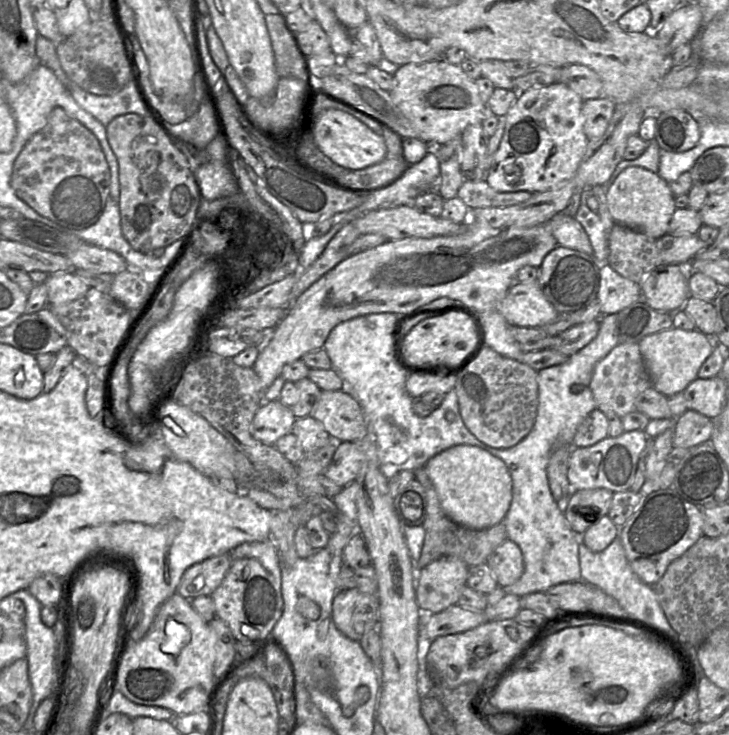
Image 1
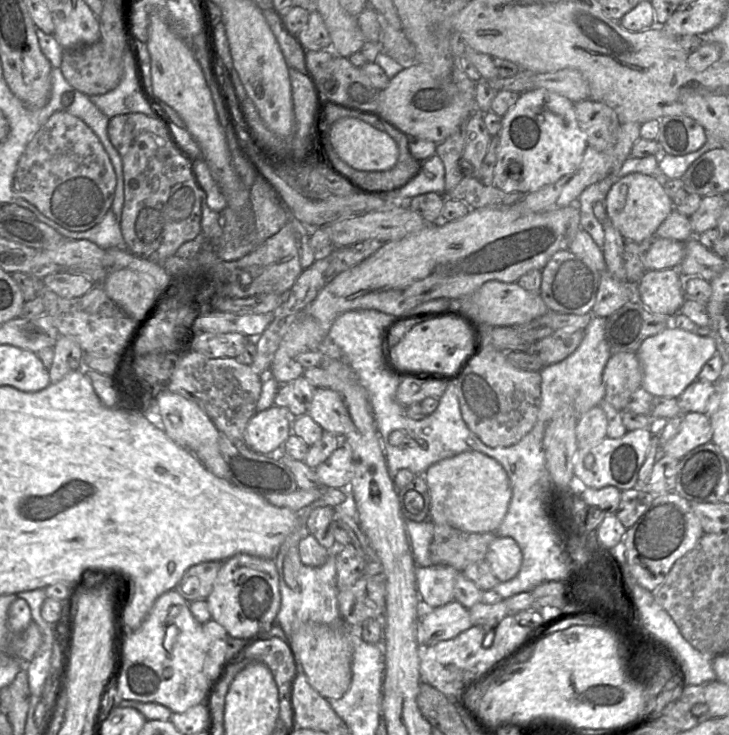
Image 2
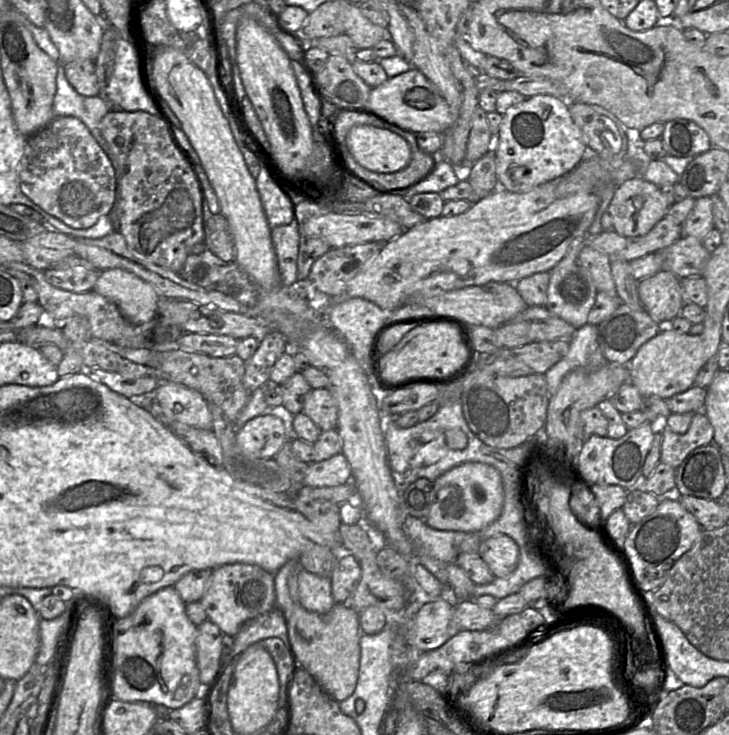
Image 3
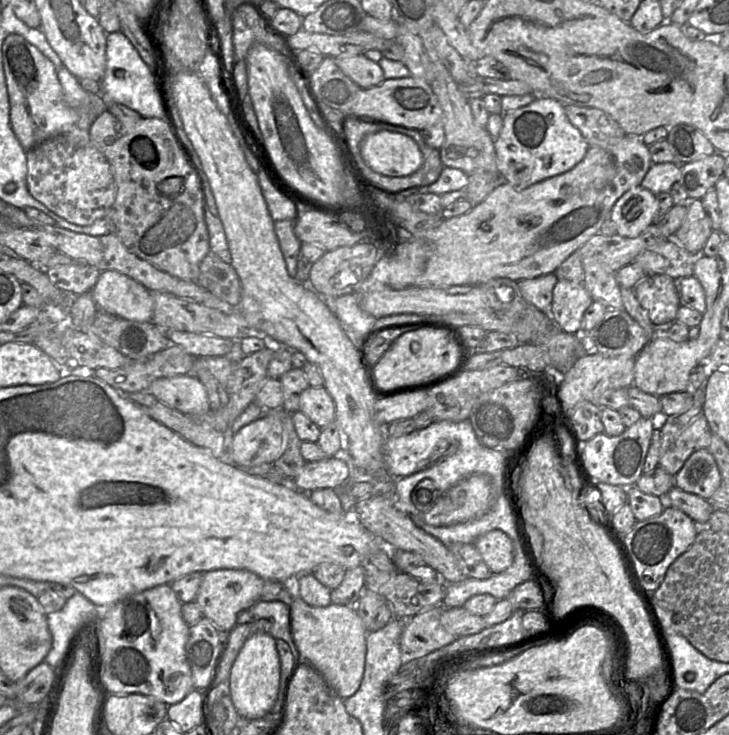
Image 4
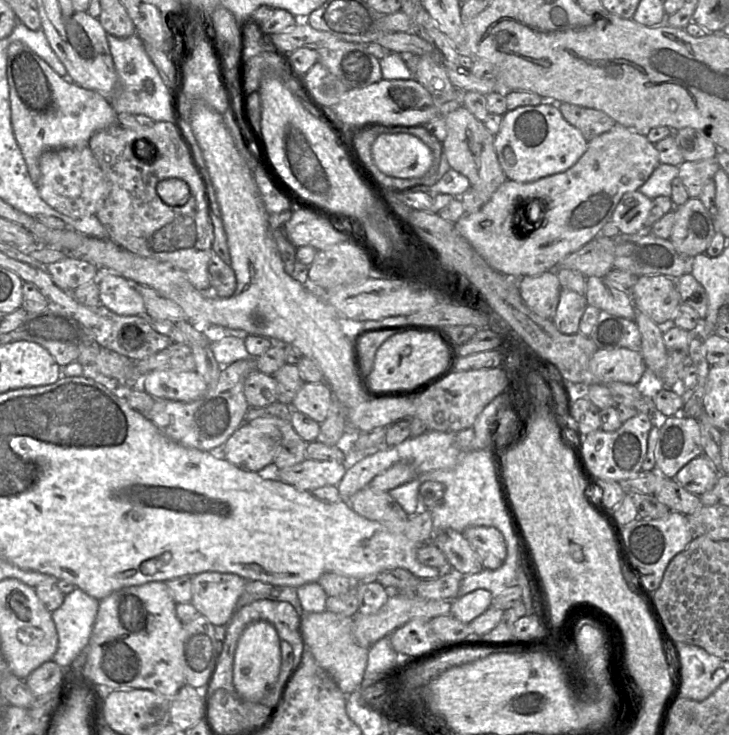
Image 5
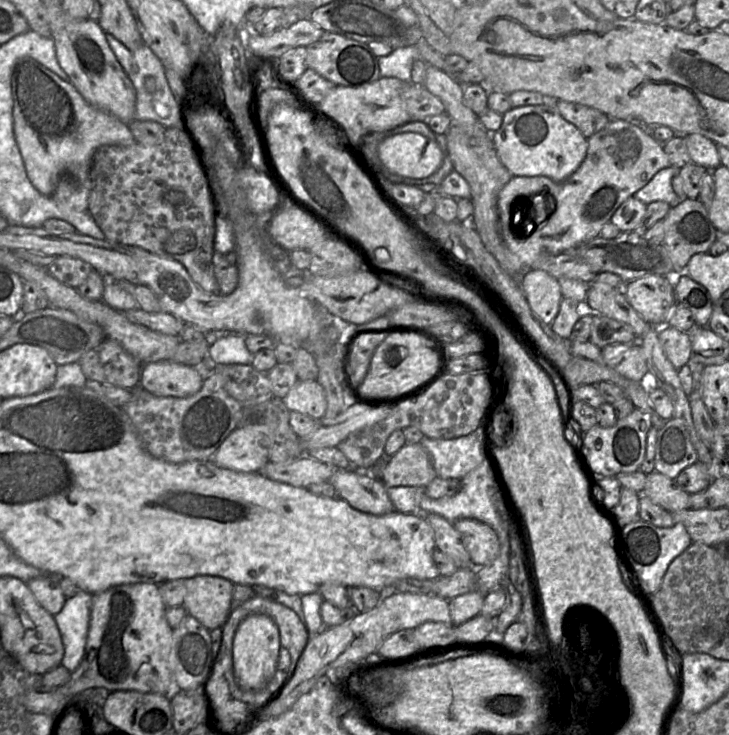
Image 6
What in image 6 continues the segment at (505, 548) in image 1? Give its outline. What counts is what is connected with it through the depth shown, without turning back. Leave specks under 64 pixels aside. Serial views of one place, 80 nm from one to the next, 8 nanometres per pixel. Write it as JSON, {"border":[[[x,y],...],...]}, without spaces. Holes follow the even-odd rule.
{"border":[[[463,518],[454,521],[453,525],[475,569],[490,565],[497,558],[500,551],[498,536],[488,524]]]}

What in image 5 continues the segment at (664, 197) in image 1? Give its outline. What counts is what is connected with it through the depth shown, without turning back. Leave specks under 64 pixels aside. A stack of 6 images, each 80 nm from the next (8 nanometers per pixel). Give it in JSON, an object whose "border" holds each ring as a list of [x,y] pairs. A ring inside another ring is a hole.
{"border":[[[640,191],[625,193],[618,202],[611,221],[620,234],[636,234],[645,230],[645,222],[651,210],[652,199]]]}

